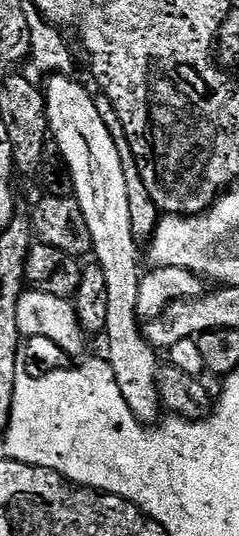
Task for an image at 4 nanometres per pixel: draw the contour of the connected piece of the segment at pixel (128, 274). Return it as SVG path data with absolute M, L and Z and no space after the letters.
M50 75L44 83L43 91L50 137L54 145L60 148L72 174L73 194L91 232L91 254L106 277L107 320L103 334L104 337L109 337L109 367L115 372L119 392L123 392L123 400L127 400L134 416L146 424L156 423L163 414L157 387L159 354L144 338L137 317L143 269L141 270L141 262L137 259L139 239L134 236L131 228L127 180L119 152L99 115L96 99L76 79Z

